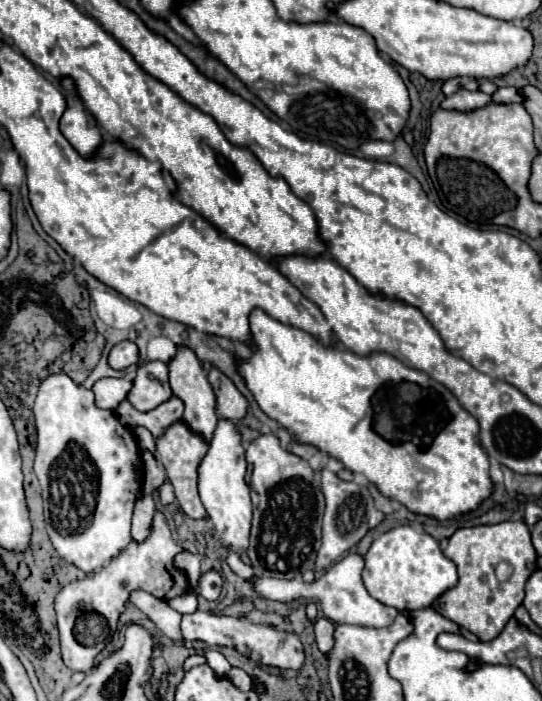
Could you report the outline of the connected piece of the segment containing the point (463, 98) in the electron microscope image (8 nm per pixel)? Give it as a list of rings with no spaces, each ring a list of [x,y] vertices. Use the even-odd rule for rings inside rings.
[[[459,90],[457,94],[445,98],[445,102],[441,104],[441,108],[445,108],[445,110],[461,110],[461,112],[467,112],[467,110],[483,108],[483,106],[487,106],[489,102],[493,102],[491,96],[483,94],[481,90],[477,90],[477,92]]]

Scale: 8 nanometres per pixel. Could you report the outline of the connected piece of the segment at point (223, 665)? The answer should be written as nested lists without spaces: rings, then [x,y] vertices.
[[[207,650],[205,656],[207,656],[207,662],[217,676],[227,676],[229,674],[229,662],[225,660],[225,656],[219,650]]]

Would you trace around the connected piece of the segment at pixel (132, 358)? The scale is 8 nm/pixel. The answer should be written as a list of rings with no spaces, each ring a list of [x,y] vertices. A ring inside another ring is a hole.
[[[129,340],[115,344],[109,352],[109,366],[115,370],[125,370],[137,362],[139,362],[139,350]]]

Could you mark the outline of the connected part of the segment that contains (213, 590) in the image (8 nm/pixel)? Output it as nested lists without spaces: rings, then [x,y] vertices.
[[[215,570],[213,572],[207,572],[199,580],[197,594],[201,594],[207,600],[217,600],[219,594],[221,594],[221,584],[223,584],[223,578]]]

